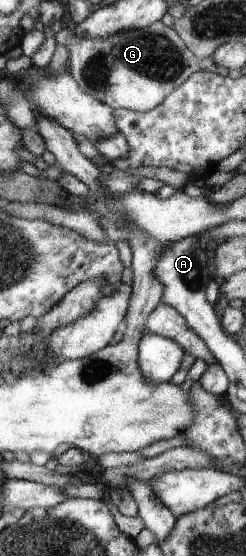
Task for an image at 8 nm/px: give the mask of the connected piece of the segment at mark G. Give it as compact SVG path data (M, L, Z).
M162 21L145 29L124 31L108 39L80 39L73 29L62 28L55 34L55 39L68 50L67 72L74 77L79 88L114 110L131 109L142 113L153 110L197 71L215 70L211 57L196 58L194 51L185 46L181 35L173 27L167 28Z

